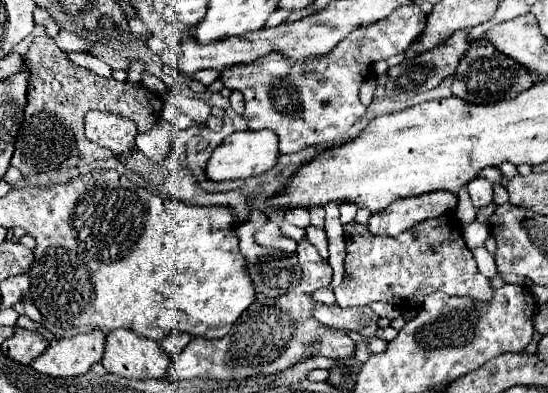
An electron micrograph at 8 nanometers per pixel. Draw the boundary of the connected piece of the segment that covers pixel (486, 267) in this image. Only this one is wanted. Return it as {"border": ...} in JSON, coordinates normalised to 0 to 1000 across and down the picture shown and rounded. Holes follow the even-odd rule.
{"border":[[[870,631],[863,636],[863,651],[870,662],[870,677],[874,677],[874,692],[881,692],[885,702],[907,702],[907,687],[900,682],[903,677],[903,656],[896,641],[889,641],[885,631]],[[903,687],[903,692],[896,692]]]}

